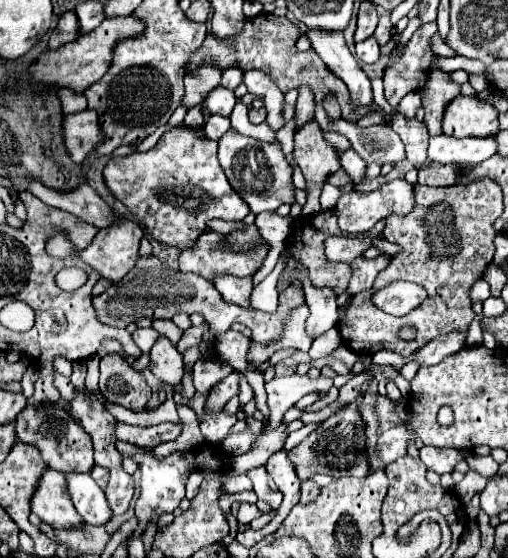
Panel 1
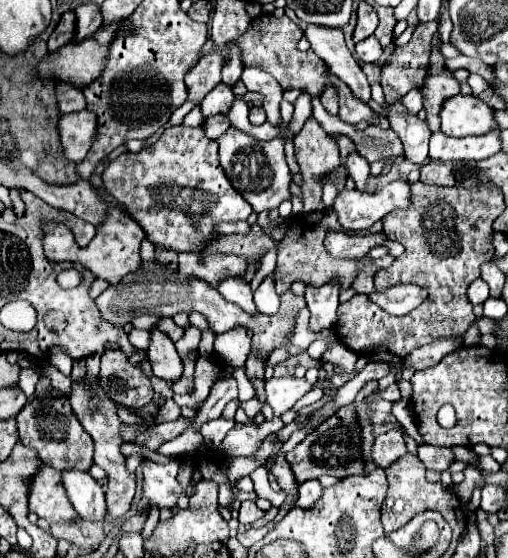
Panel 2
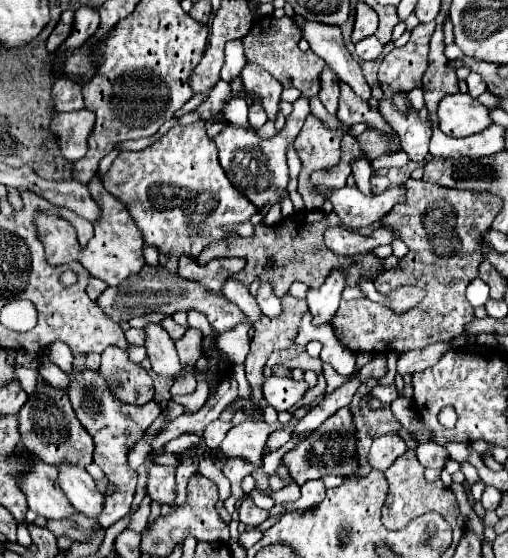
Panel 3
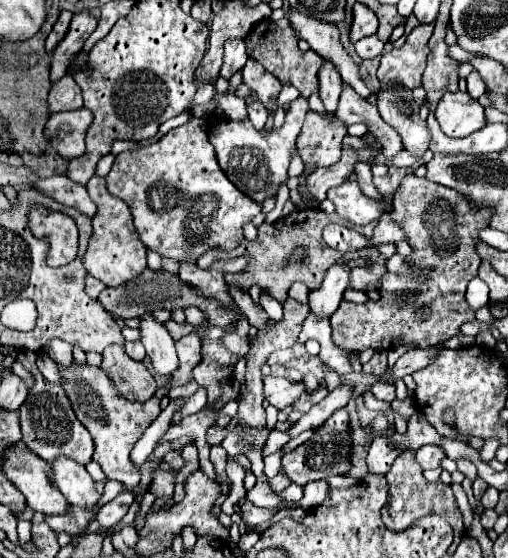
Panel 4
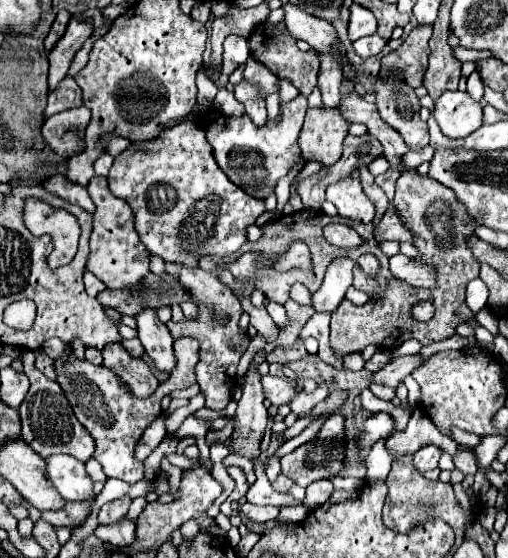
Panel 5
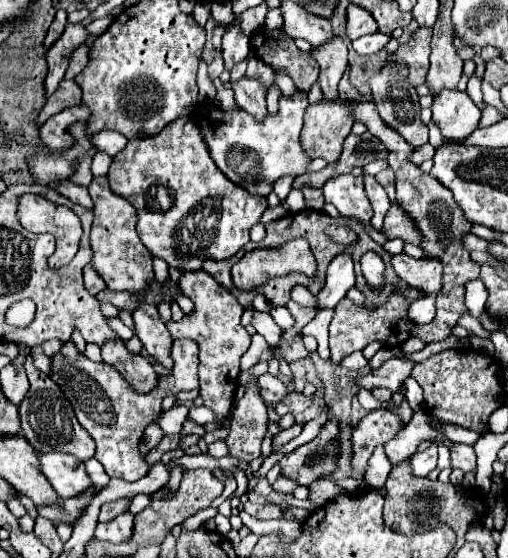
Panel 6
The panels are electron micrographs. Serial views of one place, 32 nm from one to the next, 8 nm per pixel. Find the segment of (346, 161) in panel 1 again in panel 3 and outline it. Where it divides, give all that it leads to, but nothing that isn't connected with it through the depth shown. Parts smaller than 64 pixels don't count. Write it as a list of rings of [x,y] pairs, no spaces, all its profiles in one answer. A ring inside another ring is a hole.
[[[360,158],[352,162],[352,174],[356,178],[356,186],[360,188],[360,192],[364,194],[374,194],[372,192],[372,184],[370,184],[370,176],[372,176],[372,166],[368,160]]]

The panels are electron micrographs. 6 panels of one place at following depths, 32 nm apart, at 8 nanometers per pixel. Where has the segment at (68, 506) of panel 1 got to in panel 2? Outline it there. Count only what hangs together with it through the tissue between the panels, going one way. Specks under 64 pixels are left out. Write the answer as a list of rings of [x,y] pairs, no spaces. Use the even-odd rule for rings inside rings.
[[[42,464],[28,482],[30,510],[48,522],[72,522],[78,512],[62,488],[60,470]]]

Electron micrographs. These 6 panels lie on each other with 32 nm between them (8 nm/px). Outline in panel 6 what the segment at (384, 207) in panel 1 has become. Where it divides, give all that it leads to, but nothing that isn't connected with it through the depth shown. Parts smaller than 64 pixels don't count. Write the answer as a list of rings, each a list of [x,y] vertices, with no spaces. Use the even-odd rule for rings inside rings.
[[[340,174],[328,180],[322,192],[324,192],[326,202],[334,204],[342,216],[356,216],[362,220],[372,218],[372,206],[366,198],[362,176]]]

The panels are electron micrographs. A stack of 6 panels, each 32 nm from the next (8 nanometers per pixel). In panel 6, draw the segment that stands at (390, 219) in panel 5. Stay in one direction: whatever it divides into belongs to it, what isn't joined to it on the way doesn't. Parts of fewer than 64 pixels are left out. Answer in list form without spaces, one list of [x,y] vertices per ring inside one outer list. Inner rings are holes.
[[[390,206],[386,220],[384,220],[384,234],[392,240],[392,238],[402,238],[414,246],[418,246],[418,230],[414,230],[414,222],[410,222],[410,218],[406,218],[406,214],[402,214],[402,210],[398,210],[398,206]]]

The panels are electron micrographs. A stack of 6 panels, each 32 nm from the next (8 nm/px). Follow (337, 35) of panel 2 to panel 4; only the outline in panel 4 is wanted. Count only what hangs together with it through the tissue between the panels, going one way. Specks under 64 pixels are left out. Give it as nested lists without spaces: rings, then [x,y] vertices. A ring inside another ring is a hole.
[[[290,8],[286,12],[286,18],[288,18],[294,34],[298,34],[298,38],[306,40],[310,44],[310,48],[316,54],[320,54],[322,58],[334,62],[334,66],[338,68],[338,72],[346,84],[350,84],[362,98],[370,96],[370,90],[360,80],[358,66],[354,64],[354,60],[348,56],[344,46],[340,44],[340,34],[334,24],[318,22],[318,18],[306,18],[306,14],[302,14],[294,8]]]

